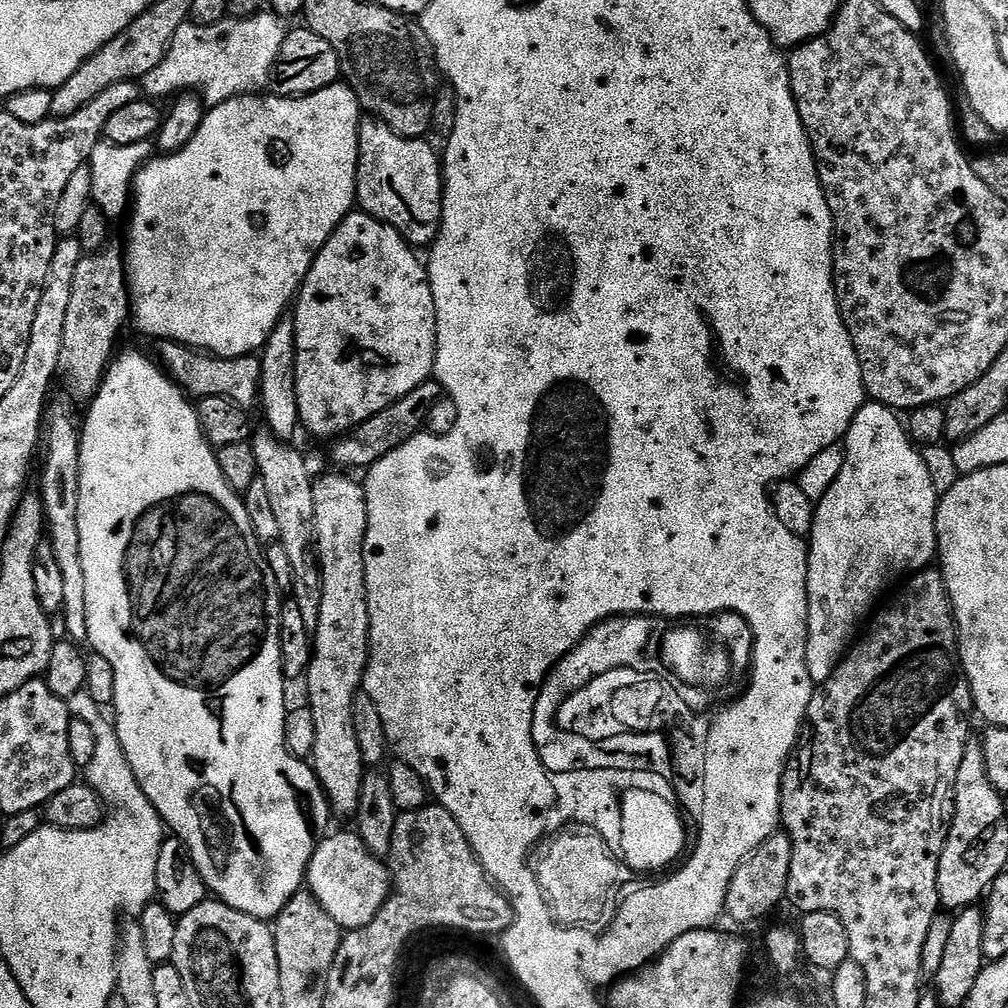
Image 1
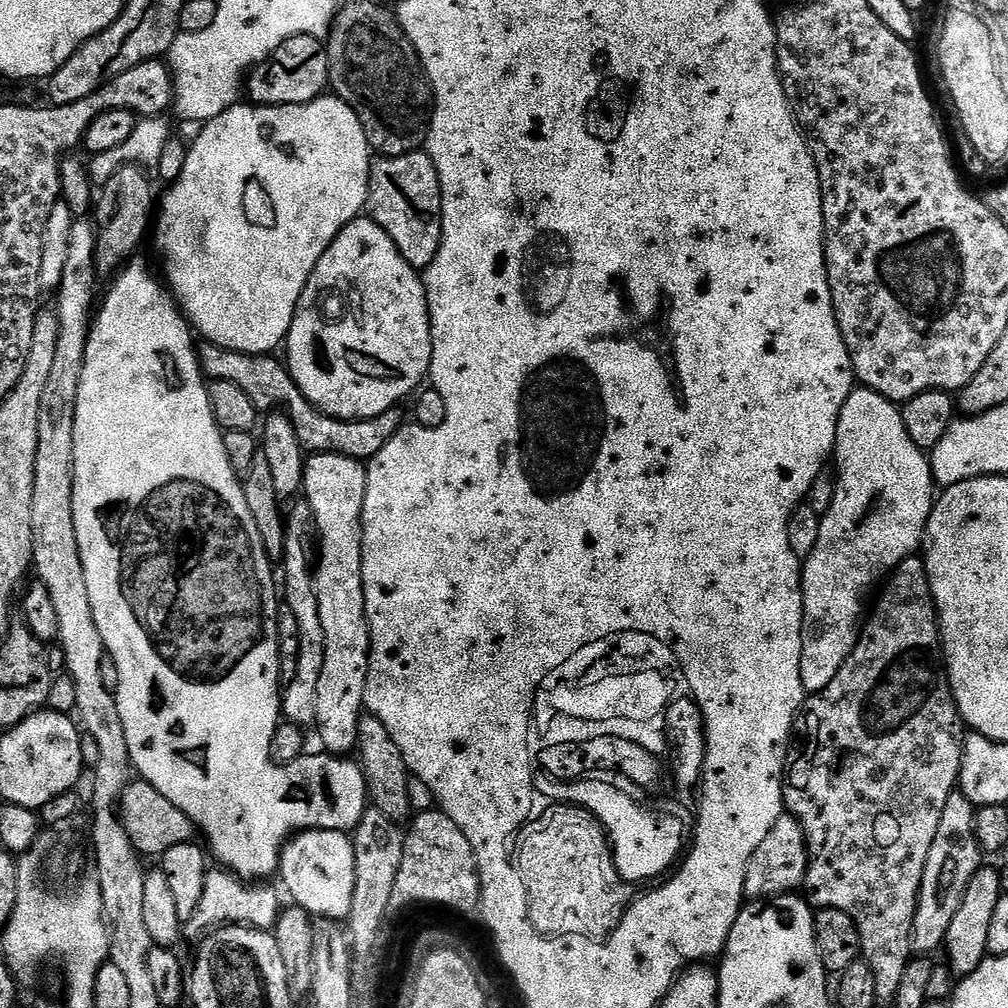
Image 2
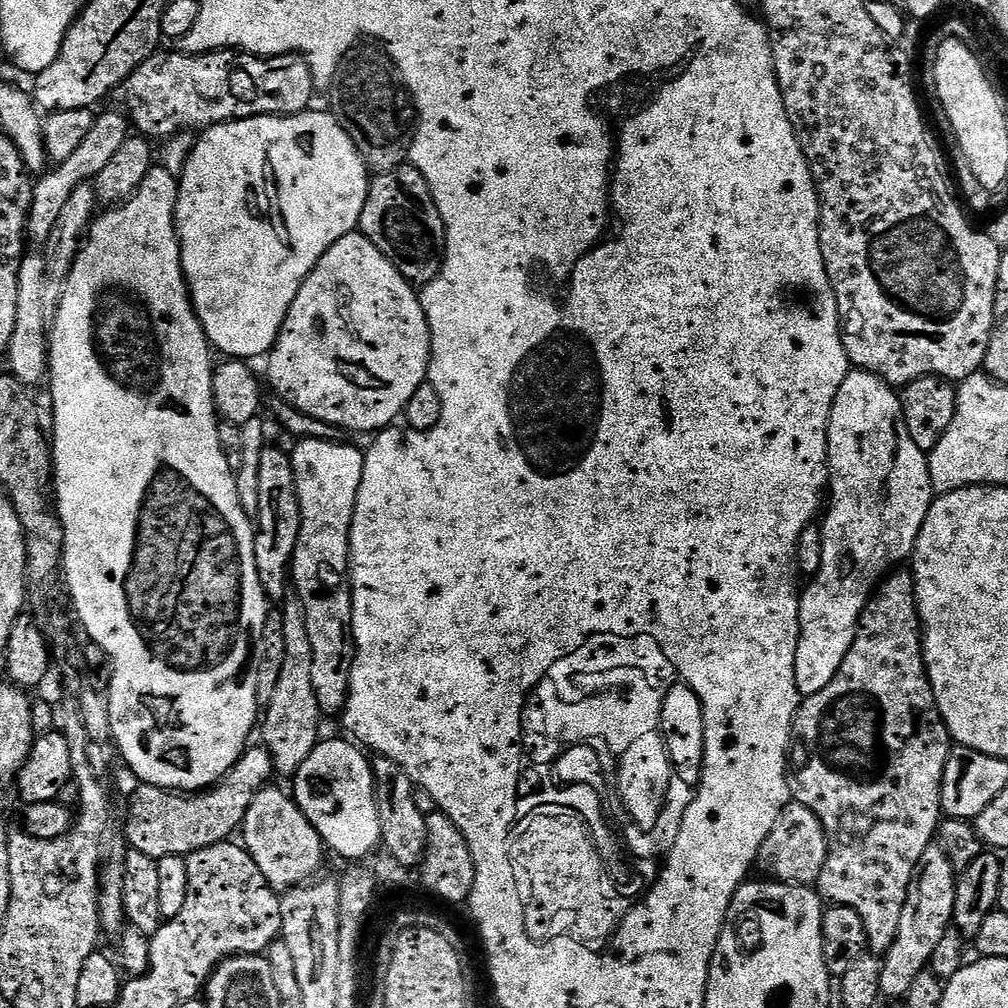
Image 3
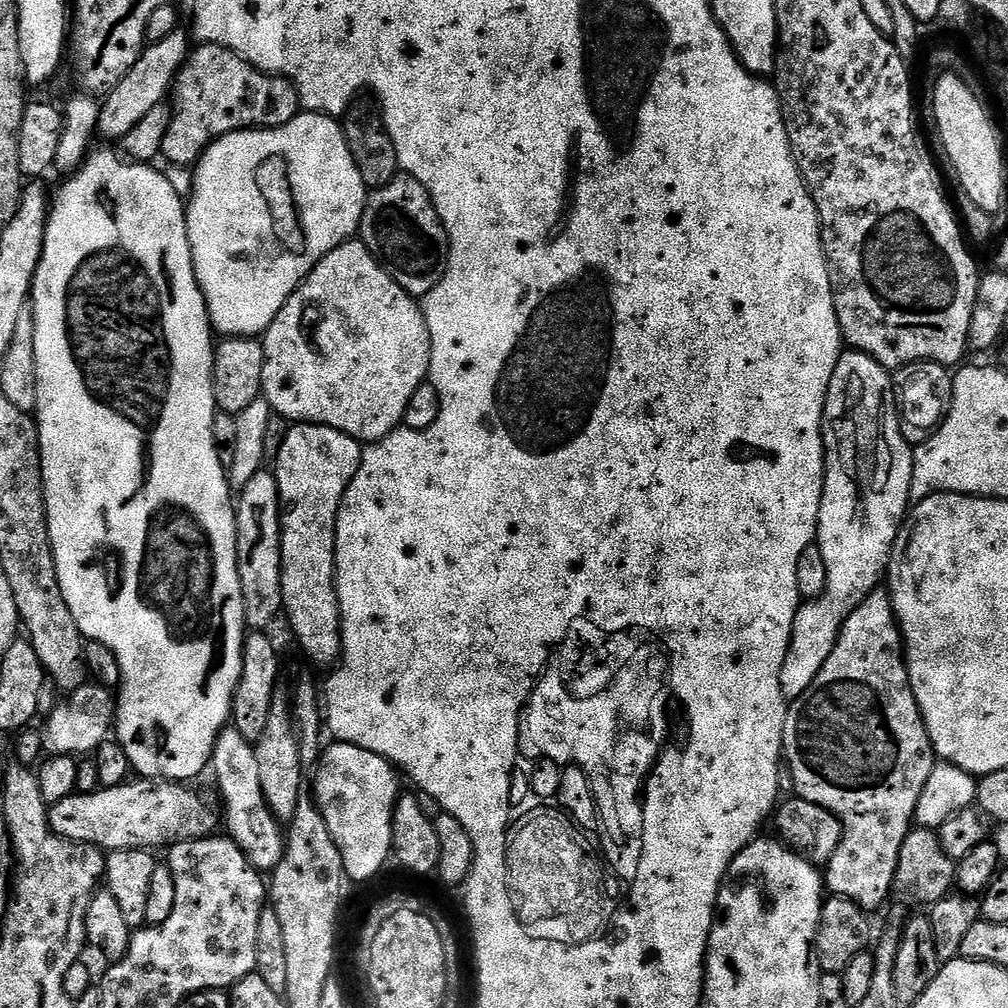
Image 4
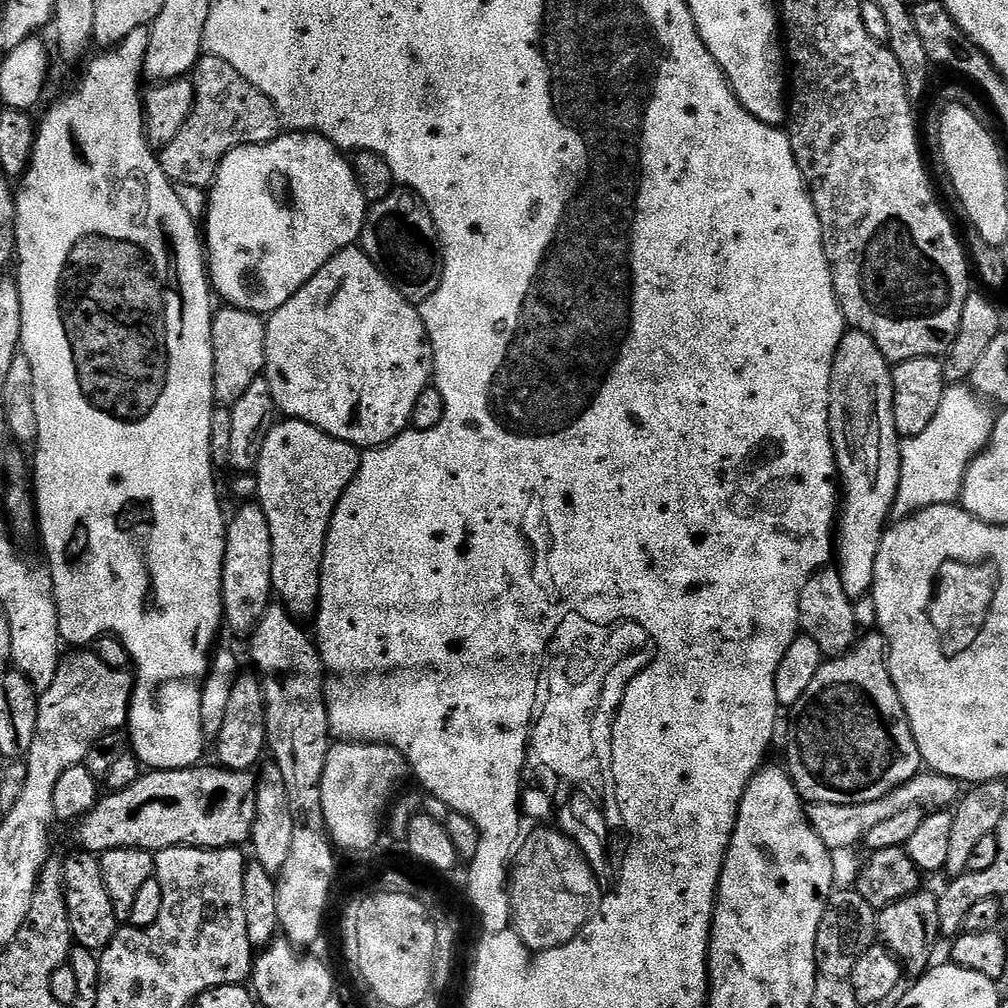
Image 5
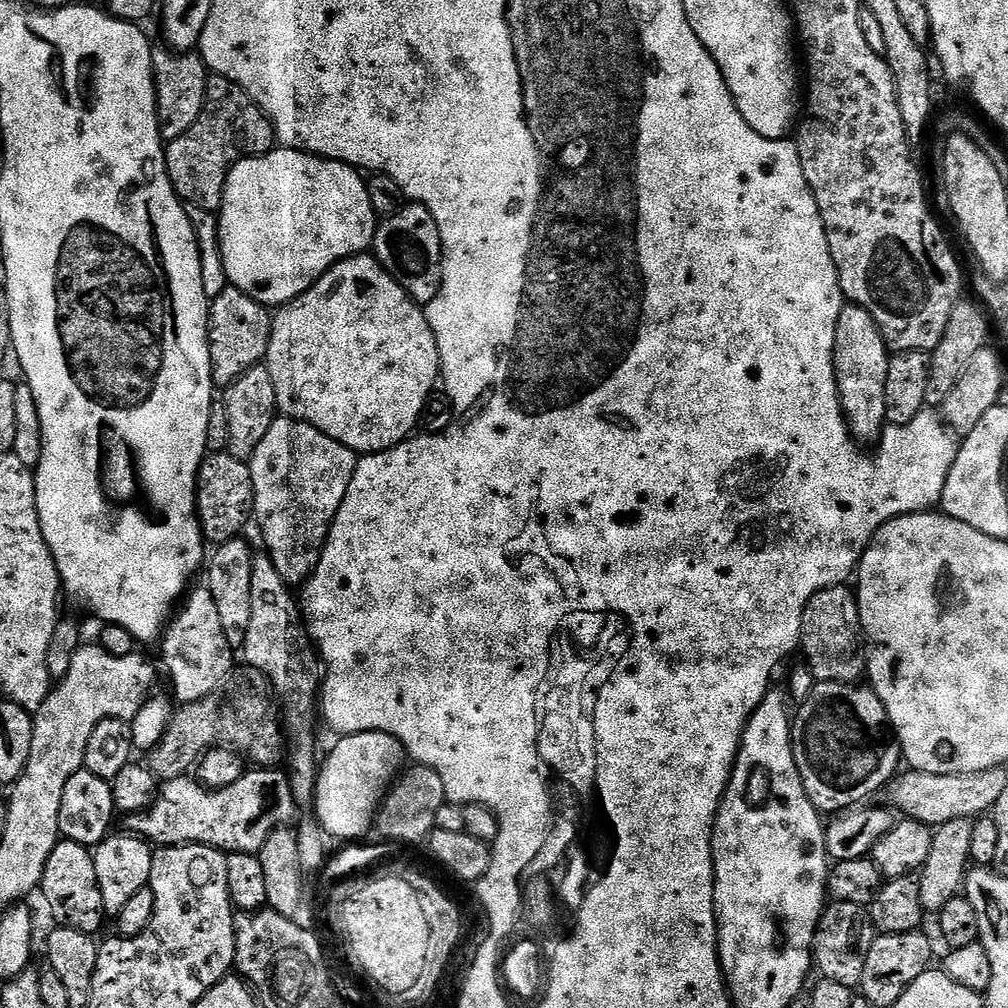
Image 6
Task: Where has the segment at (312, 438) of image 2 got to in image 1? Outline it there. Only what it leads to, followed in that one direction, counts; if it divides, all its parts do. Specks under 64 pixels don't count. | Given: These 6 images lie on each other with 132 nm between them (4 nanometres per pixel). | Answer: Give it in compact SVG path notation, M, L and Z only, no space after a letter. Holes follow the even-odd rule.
M174 340L163 341L163 367L189 397L225 396L243 408L251 409L258 400L260 387L260 358L250 356L214 356L211 352L193 350L187 344L177 344ZM429 378L425 384L410 390L410 394L406 394L398 402L386 406L386 410L382 410L378 414L374 414L366 422L362 422L359 428L355 429L351 434L339 437L331 445L331 447L333 446L333 462L341 464L344 467L341 469L344 470L348 470L348 467L361 468L361 470L371 468L374 462L386 458L386 454L390 454L390 450L402 446L412 436L416 435L418 429L424 423L430 406L434 406L434 402L439 400L441 395L440 385L436 383L435 379Z

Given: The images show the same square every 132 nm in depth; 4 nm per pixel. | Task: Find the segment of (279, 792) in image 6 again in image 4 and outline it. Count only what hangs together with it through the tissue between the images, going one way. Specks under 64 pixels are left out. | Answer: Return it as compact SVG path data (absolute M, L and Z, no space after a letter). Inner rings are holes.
M136 778L136 781L125 782L113 788L99 787L92 793L76 792L62 798L62 802L51 805L48 809L49 826L54 835L74 843L92 844L101 850L117 852L123 848L142 848L156 850L159 844L171 845L181 840L198 840L213 835L216 828L221 827L222 816L216 813L218 804L212 800L203 800L198 793L184 782L175 780L161 780L159 778Z

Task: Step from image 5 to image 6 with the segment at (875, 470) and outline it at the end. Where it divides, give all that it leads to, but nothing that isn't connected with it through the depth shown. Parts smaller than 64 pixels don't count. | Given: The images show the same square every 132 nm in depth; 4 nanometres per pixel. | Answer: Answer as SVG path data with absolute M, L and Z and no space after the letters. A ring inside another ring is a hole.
M845 303L838 314L834 334L834 370L844 420L853 441L875 445L886 427L886 370L890 349L878 330L878 322L870 318L862 306Z

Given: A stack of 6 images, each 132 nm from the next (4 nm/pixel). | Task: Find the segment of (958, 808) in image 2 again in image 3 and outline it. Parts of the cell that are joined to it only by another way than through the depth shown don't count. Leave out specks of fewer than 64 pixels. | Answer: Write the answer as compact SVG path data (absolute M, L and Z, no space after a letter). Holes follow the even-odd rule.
M933 846L924 851L906 894L906 906L902 906L902 918L898 922L894 946L890 946L890 950L882 956L881 997L888 999L889 996L897 1001L907 997L910 986L914 986L914 978L918 978L918 974L928 968L930 954L934 954L942 934L946 934L952 924L957 879L958 872L952 867L943 848Z

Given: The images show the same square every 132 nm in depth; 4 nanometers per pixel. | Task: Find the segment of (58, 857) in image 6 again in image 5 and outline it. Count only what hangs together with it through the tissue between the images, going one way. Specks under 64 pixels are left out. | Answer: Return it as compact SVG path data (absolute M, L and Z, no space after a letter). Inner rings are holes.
M76 850L73 856L63 857L64 897L70 918L72 939L81 948L88 948L97 954L116 937L118 921L114 914L114 902L110 902L110 890L102 878L100 856L83 850Z

